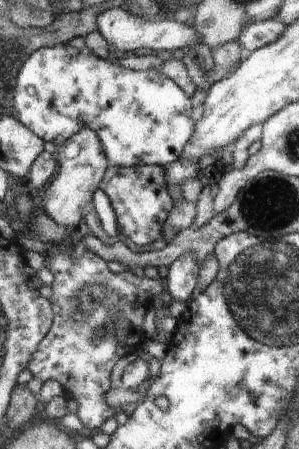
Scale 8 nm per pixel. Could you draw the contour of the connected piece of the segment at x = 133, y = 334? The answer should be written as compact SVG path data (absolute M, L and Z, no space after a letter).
M51 244L50 247L50 256L47 257L46 266L48 270L51 271L51 274L53 274L54 284L51 287L53 292L51 292L51 298L49 298L49 300L54 300L53 312L56 312L56 318L53 319L52 330L48 332L47 338L40 343L39 350L33 354L32 362L29 363L29 370L31 371L31 374L33 374L33 377L36 376L43 381L48 379L57 380L64 394L66 394L68 398L70 397L77 402L77 408L79 408L77 415L79 420L81 420L81 424L95 433L98 432L98 428L103 422L105 422L105 420L111 418L113 414L117 414L117 412L120 411L120 409L111 407L105 402L105 394L111 390L111 370L113 370L113 366L117 364L117 361L120 358L135 351L139 351L142 342L146 339L142 328L143 318L145 318L148 308L152 305L151 298L163 292L163 282L161 281L163 276L160 276L157 279L152 279L147 277L144 272L138 272L136 270L121 272L121 274L113 273L113 271L109 269L107 261L103 260L101 256L93 254L91 250L86 250L85 254L83 254L79 260L73 260L73 258L71 258L72 251L67 250L68 246L65 246L64 244Z

